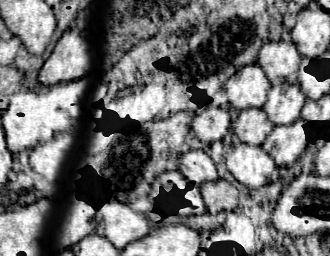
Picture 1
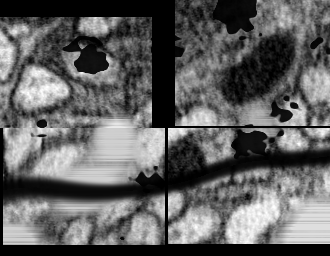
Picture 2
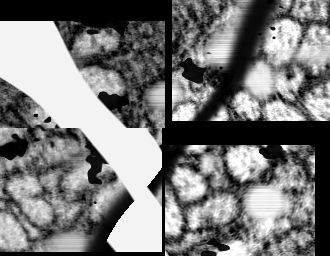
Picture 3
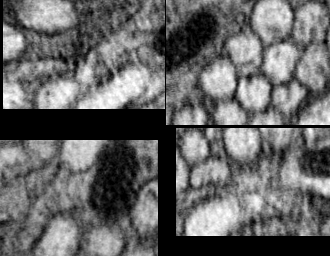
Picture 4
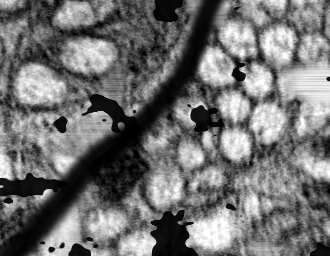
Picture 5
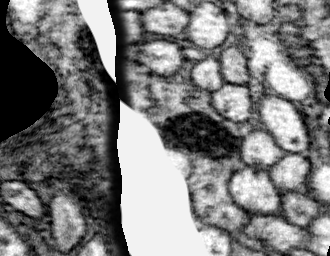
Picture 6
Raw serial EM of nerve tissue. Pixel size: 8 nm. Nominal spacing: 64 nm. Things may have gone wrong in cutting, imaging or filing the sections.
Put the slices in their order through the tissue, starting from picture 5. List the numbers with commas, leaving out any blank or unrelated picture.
5, 3, 4, 2, 1, 6

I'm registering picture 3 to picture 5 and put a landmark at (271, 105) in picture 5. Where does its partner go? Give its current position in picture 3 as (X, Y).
(278, 106)

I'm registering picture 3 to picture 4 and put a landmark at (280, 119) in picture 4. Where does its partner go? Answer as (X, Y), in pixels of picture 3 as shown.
(286, 99)

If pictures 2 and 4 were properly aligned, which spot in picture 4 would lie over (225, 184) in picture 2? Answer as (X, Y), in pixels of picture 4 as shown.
(183, 187)

